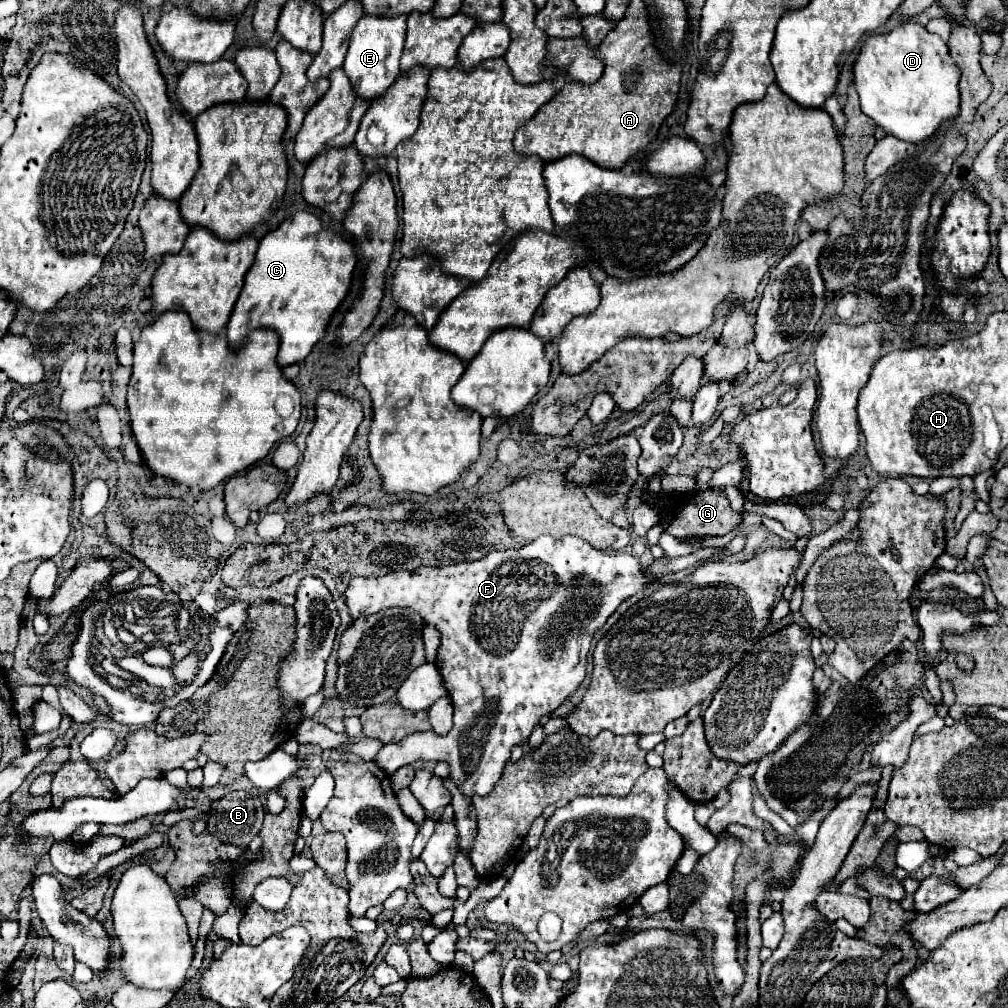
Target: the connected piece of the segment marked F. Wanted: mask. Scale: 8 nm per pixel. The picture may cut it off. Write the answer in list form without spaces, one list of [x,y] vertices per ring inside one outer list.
[[[541,535],[521,549],[491,551],[473,563],[419,567],[413,571],[399,569],[377,579],[351,579],[347,607],[353,619],[369,615],[371,609],[389,609],[397,605],[415,609],[427,623],[433,623],[439,629],[441,647],[435,665],[455,707],[453,727],[447,735],[413,733],[403,737],[401,743],[391,741],[381,747],[375,763],[385,769],[385,773],[393,775],[399,767],[417,761],[445,761],[449,765],[449,779],[463,793],[467,805],[473,803],[475,795],[489,795],[511,757],[511,749],[523,745],[533,727],[563,705],[563,701],[583,683],[587,653],[595,631],[605,625],[609,615],[625,599],[655,581],[647,577],[645,571],[641,561],[629,553],[601,553],[573,535],[559,539]]]

